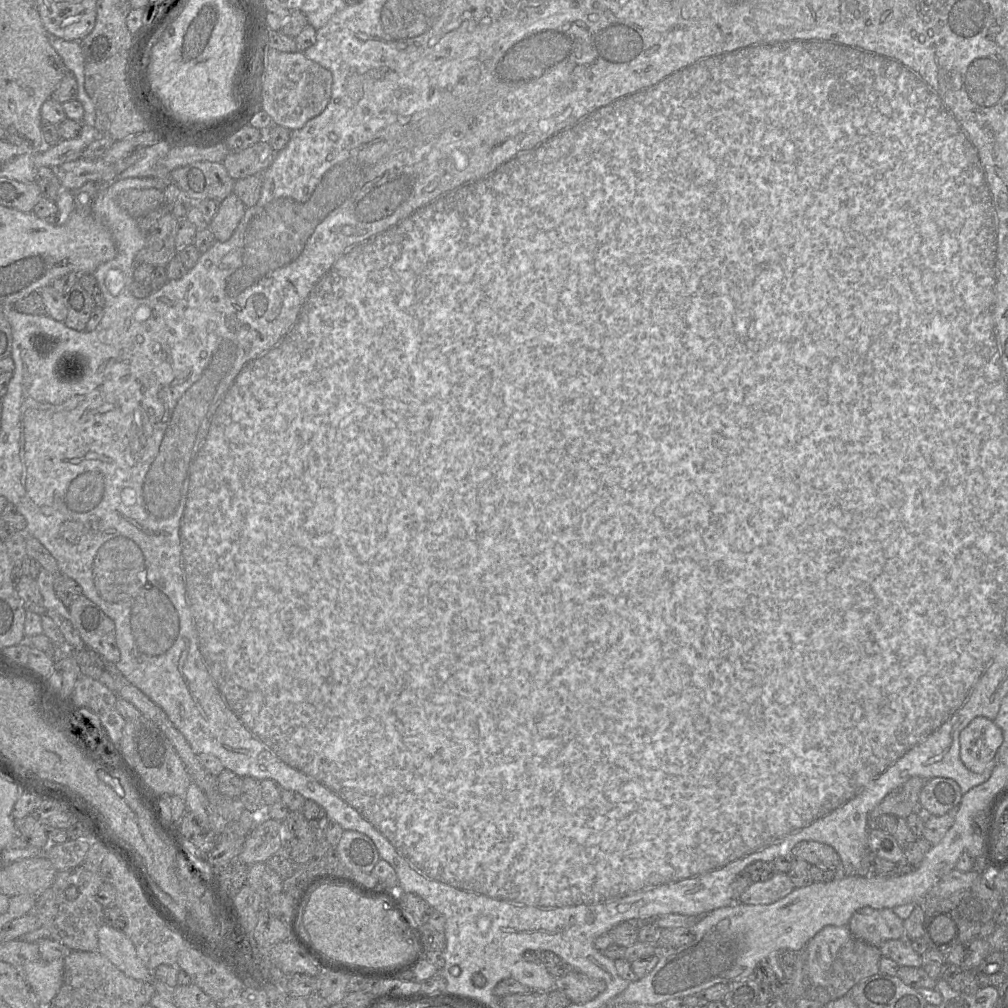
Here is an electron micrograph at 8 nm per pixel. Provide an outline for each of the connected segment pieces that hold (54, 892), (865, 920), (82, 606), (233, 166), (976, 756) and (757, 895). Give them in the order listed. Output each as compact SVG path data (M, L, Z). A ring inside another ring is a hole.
M82 865L57 872L52 885L45 890L34 905L34 913L50 932L50 938L77 951L98 951L97 932L103 925L104 908L96 901L96 894L103 883L98 872L91 872ZM75 886L78 890L77 898L69 900L65 890Z
M863 907L851 916L847 927L851 937L875 947L880 947L888 940L905 938L903 920L889 908L874 909L871 907Z
M83 594L72 601L68 610L85 647L116 664L120 660L120 651L113 620Z
M260 140L239 152L229 152L223 165L232 179L262 174L273 162L275 151L267 141Z
M977 717L960 732L960 759L970 771L982 773L995 762L994 757L1002 742L1002 731L994 721Z
M775 873L767 881L752 882L740 895L738 902L746 905L771 904L787 896L795 888L787 874Z

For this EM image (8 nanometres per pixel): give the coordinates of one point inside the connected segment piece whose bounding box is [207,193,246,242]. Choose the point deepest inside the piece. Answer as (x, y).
(230, 211)

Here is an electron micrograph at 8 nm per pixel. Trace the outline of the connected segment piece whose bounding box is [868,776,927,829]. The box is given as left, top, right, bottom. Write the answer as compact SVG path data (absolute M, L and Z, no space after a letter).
M918 776L911 777L905 783L887 794L868 815L869 829L874 827L875 821L882 815L894 815L906 818L913 813L913 808L919 802L919 796L926 779Z

